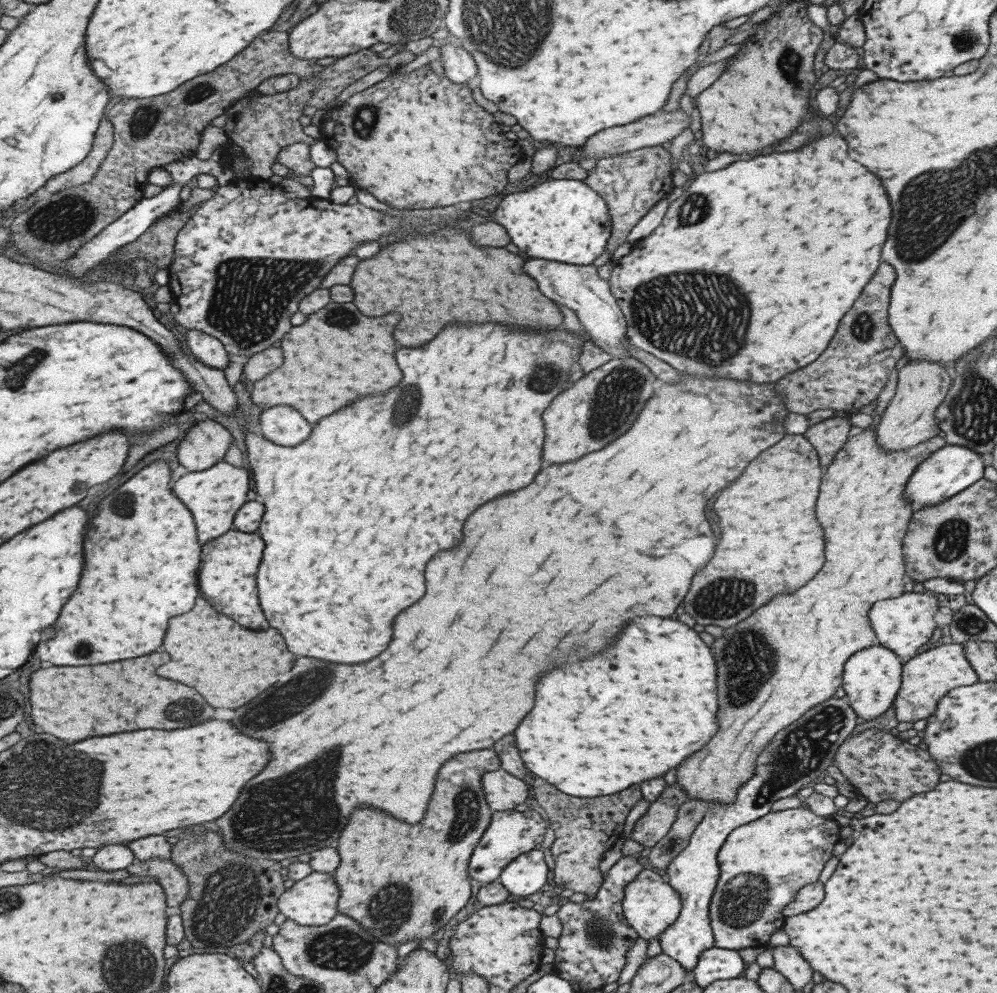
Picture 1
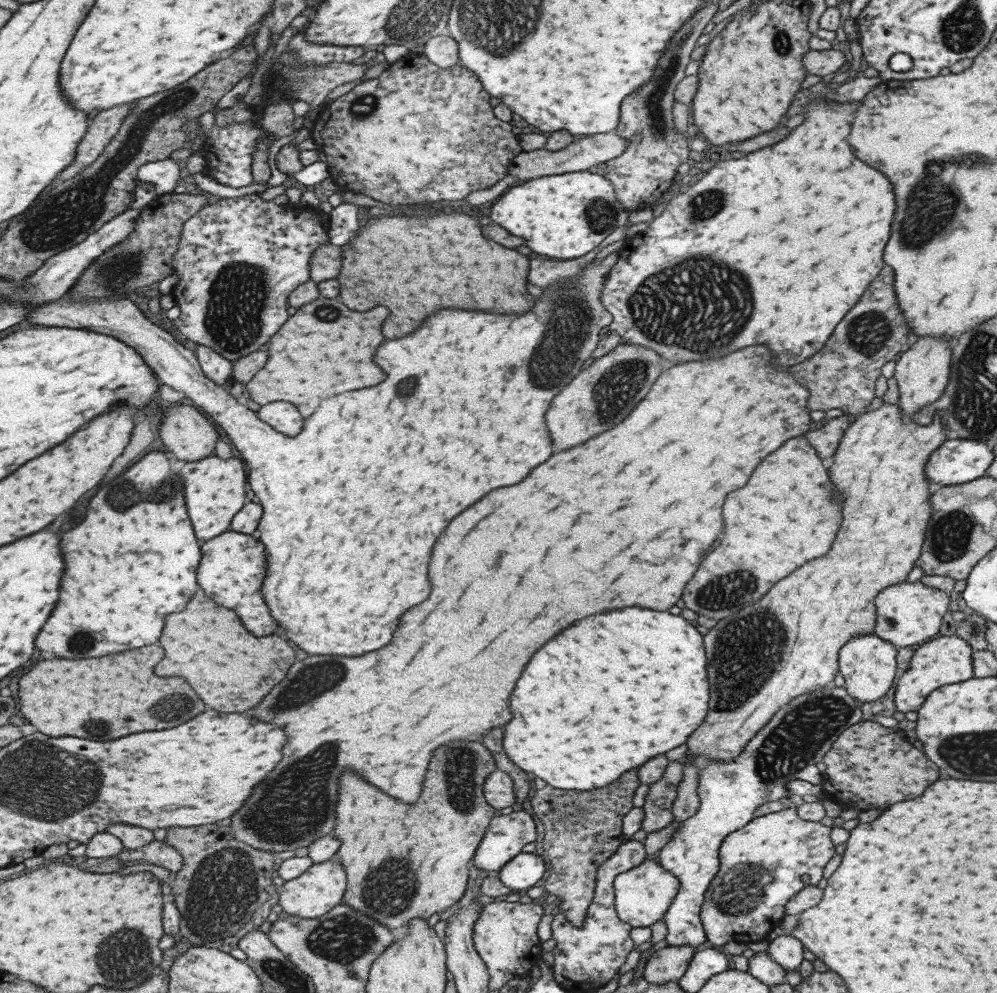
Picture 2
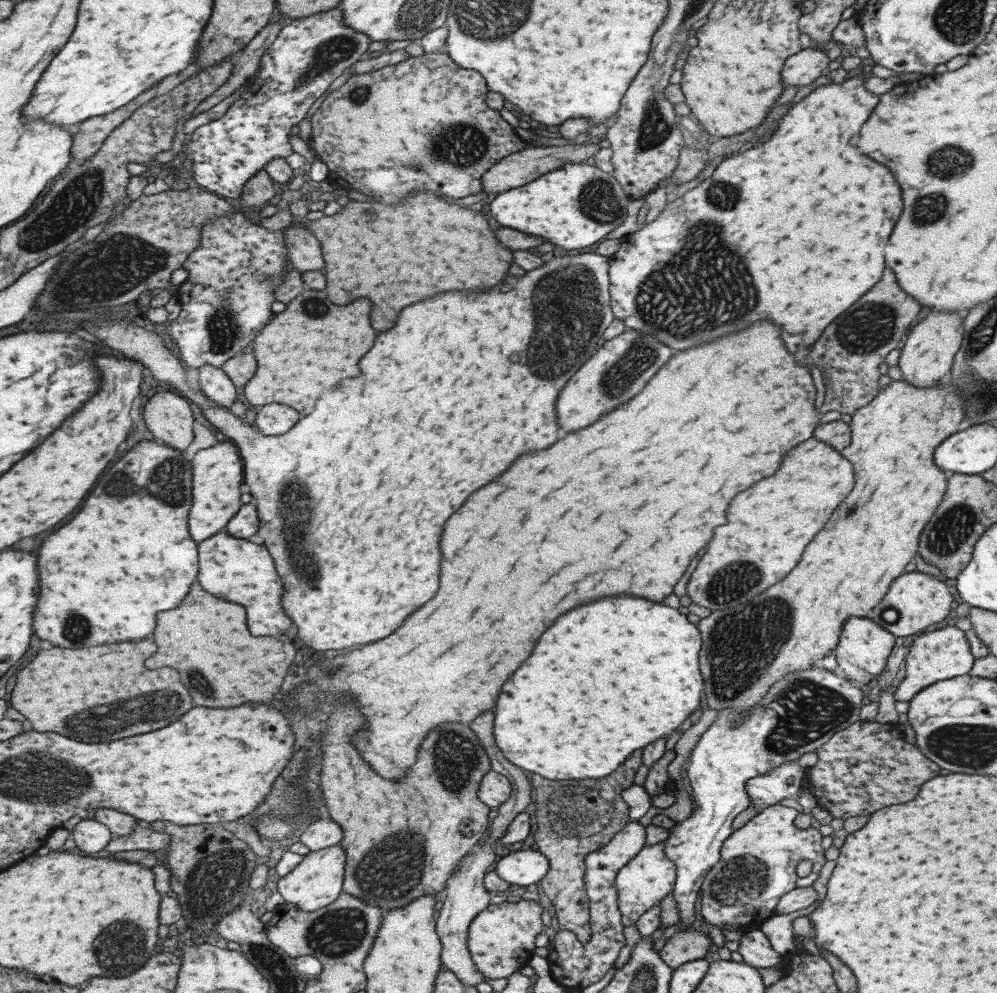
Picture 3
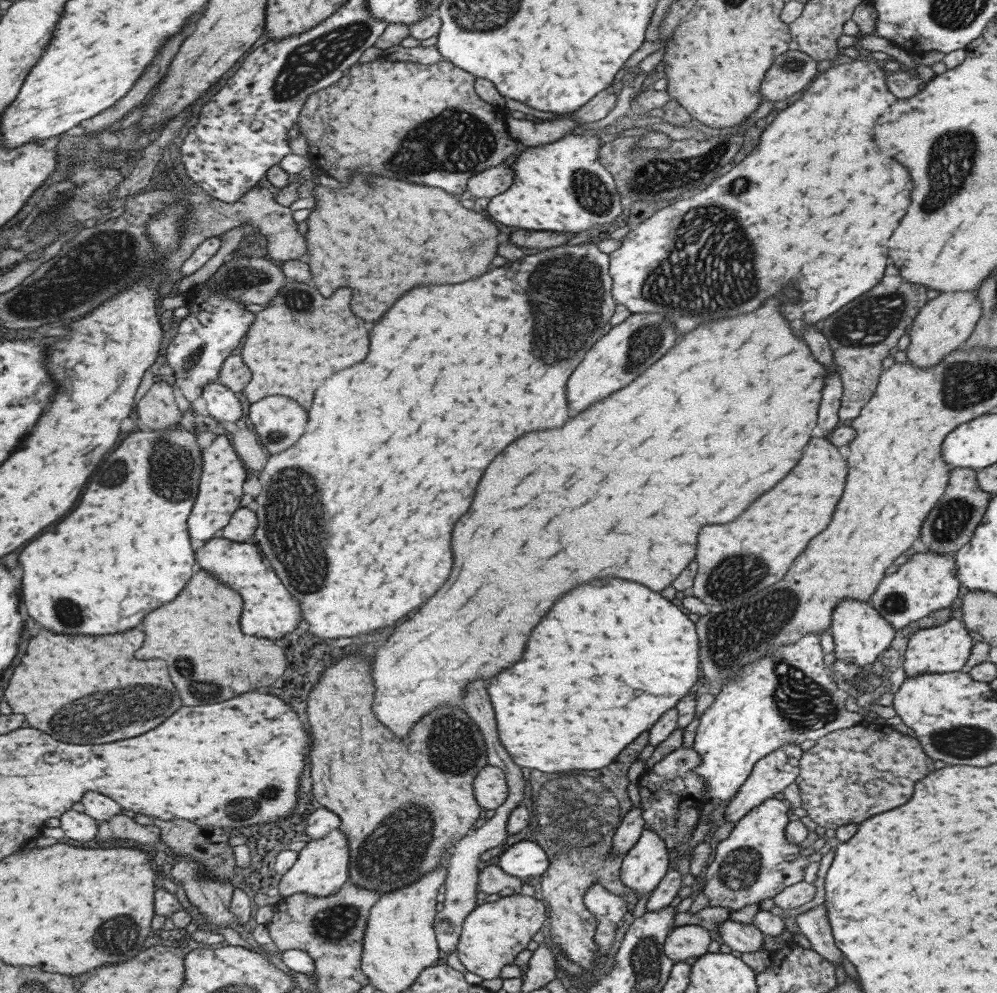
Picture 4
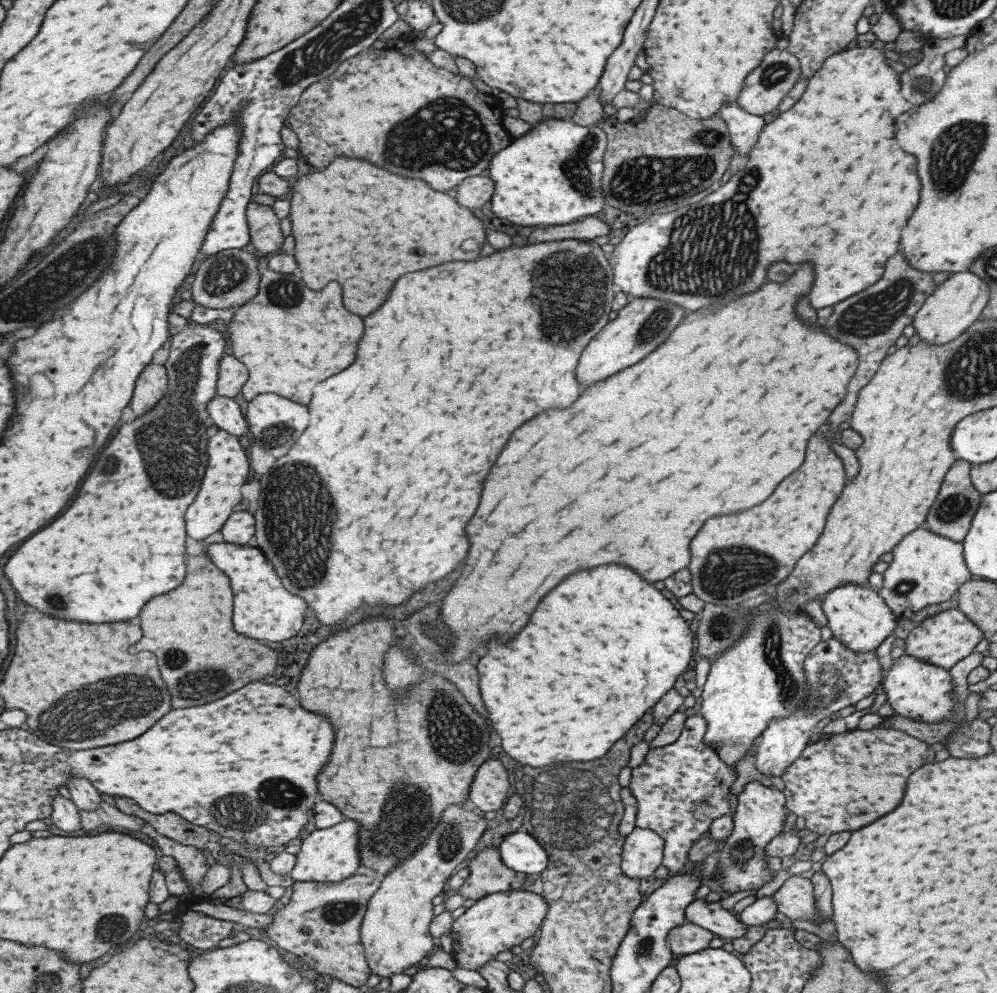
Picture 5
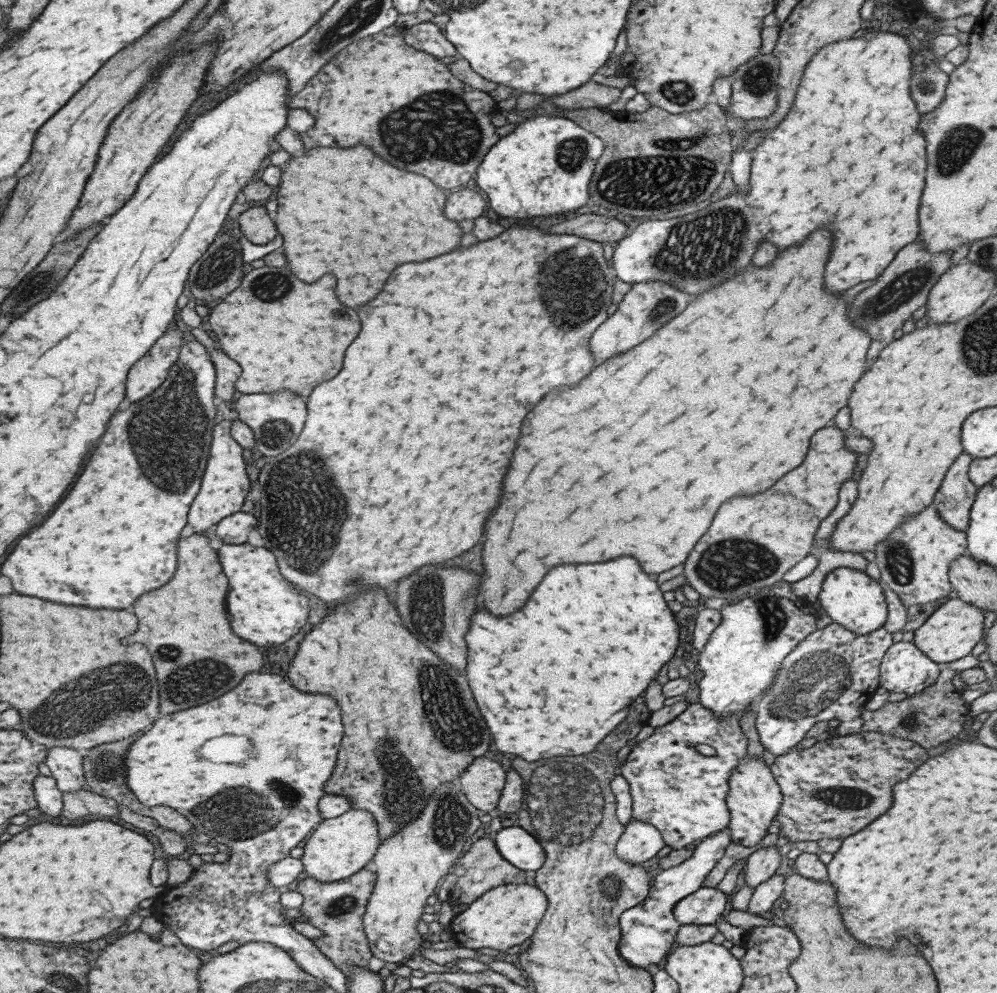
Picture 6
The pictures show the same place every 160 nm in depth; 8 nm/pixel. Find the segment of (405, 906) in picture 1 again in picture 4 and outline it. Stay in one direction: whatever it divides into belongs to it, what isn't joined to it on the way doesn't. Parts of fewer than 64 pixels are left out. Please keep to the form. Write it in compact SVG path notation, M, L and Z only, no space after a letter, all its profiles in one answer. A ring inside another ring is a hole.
M341 656L337 660L333 660L319 676L317 684L309 690L307 694L307 720L309 720L309 732L313 736L313 744L311 744L311 780L312 794L321 807L326 808L339 817L339 830L347 837L349 864L348 864L348 880L365 890L377 891L379 894L391 892L398 888L407 886L410 882L420 879L420 876L428 873L430 870L436 869L444 852L449 848L453 848L455 841L459 840L465 834L469 834L481 822L483 809L476 803L474 794L472 793L472 782L475 774L479 772L479 768L485 766L485 746L481 740L481 734L477 732L475 724L471 722L471 718L453 706L439 706L431 712L425 714L425 718L419 718L413 726L413 730L409 732L407 738L399 740L395 738L391 732L387 732L387 728L383 728L373 712L371 712L371 700L373 700L373 684L371 684L371 662L363 656Z

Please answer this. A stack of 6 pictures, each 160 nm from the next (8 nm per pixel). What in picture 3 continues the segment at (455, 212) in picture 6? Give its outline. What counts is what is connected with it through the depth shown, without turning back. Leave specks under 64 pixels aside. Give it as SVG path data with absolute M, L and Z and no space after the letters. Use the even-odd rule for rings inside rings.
M597 141L584 142L579 145L546 146L546 147L526 147L523 150L504 156L498 163L488 168L482 174L482 192L493 192L499 194L510 188L517 188L519 185L534 181L538 176L551 172L562 167L565 163L584 162L588 156L593 156L601 147Z

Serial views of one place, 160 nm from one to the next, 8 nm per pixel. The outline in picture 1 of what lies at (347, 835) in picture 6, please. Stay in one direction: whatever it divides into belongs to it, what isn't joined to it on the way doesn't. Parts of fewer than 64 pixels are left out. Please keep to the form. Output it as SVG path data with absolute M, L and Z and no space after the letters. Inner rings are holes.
M311 871L278 896L278 912L303 926L329 923L338 912L339 889L332 874Z

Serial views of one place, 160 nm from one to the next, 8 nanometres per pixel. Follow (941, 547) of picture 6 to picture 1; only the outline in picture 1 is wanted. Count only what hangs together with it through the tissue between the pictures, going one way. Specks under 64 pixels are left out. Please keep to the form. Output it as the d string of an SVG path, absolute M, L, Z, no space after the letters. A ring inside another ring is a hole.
M906 592L895 598L878 600L868 610L867 620L877 643L892 650L902 661L915 656L915 650L925 644L936 627L933 614L937 612L937 597L933 592Z

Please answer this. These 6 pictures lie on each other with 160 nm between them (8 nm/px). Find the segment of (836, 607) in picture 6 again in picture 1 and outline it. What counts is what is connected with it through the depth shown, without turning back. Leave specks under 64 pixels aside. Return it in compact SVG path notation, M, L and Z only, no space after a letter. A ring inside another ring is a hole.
M875 643L873 646L854 652L842 666L842 683L849 706L857 717L873 720L885 712L893 702L900 687L900 672L903 661L892 650Z

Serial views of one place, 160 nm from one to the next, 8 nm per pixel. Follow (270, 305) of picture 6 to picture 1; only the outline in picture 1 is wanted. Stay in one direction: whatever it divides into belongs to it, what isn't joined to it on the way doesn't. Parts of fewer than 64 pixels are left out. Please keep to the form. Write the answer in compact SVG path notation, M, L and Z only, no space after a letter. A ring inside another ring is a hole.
M330 300L325 308L309 314L303 324L291 328L291 334L287 332L287 340L279 344L279 348L283 348L283 356L287 356L287 360L283 360L283 368L250 383L251 400L265 407L287 404L291 408L299 408L307 420L317 422L321 416L335 412L357 396L389 390L401 380L401 372L393 360L395 342L391 338L391 330L397 320L397 314L367 318L357 314L352 302Z

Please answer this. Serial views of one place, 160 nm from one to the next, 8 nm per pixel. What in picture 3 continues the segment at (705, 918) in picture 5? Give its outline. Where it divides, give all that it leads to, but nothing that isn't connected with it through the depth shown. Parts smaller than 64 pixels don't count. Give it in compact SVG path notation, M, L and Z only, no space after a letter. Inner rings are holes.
M758 928L743 932L738 939L738 948L736 950L742 957L743 963L748 964L751 968L773 968L781 960L781 955L770 947L768 938Z

